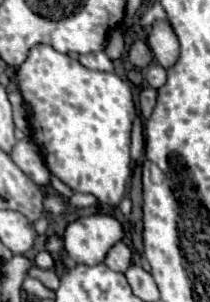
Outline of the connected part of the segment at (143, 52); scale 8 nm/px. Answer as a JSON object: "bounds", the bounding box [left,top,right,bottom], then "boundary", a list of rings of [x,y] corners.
{"bounds":[129,39,153,69],"boundary":[[[141,39],[135,41],[135,43],[131,45],[131,49],[129,49],[129,61],[131,61],[131,65],[135,65],[135,67],[139,67],[139,69],[149,67],[151,61],[153,61],[153,53],[151,53],[149,45],[147,45],[145,41],[141,41]]]}

